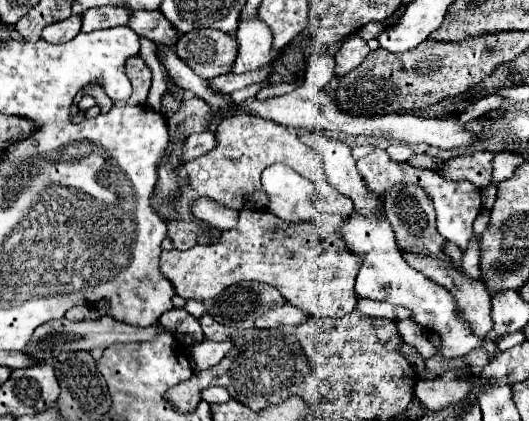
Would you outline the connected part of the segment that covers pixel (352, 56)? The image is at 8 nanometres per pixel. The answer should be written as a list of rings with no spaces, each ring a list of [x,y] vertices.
[[[358,33],[352,35],[350,39],[344,41],[344,45],[334,55],[334,59],[336,59],[336,73],[338,75],[346,75],[354,67],[358,67],[368,53],[370,53],[368,43]]]

